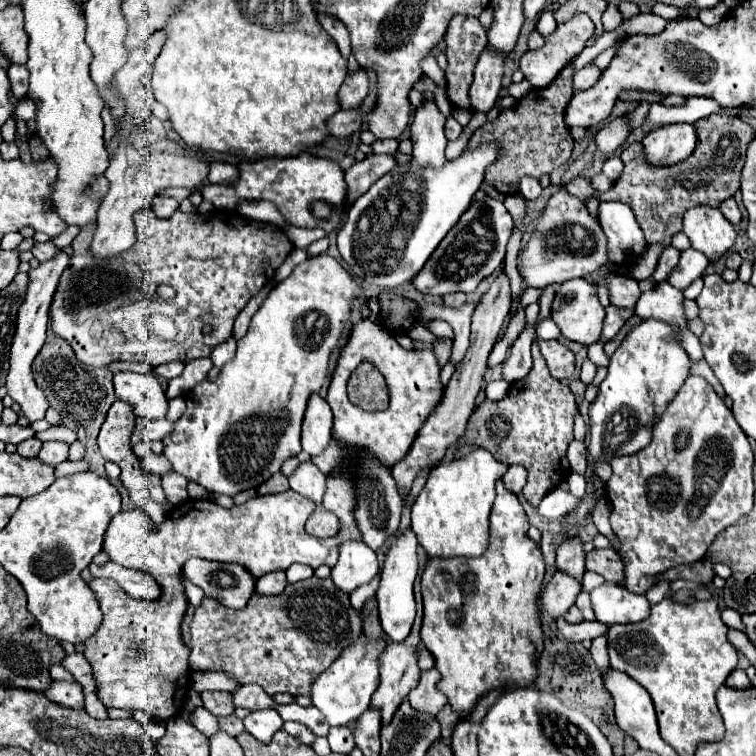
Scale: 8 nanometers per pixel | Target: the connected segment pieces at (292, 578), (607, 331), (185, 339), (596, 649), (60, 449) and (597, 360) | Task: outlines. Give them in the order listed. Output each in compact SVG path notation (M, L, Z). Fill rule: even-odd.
M291 565L285 573L287 573L287 583L297 583L313 577L313 569L309 565Z
M609 305L605 311L607 311L607 317L605 317L605 323L603 323L601 337L603 337L603 341L609 341L611 337L617 335L617 331L625 325L625 321L629 317L633 317L633 309L619 309L619 307Z
M149 207L135 213L135 227L137 243L117 259L97 261L91 255L89 243L93 239L95 225L83 227L73 241L73 257L61 275L51 305L51 329L73 347L77 359L85 365L105 367L113 361L145 361L155 367L167 361L193 361L199 357L209 357L217 345L225 343L231 337L233 321L239 311L253 295L261 291L263 285L273 279L275 271L293 251L293 243L281 229L241 217L237 211L213 211L207 215L187 215L183 211L175 211L173 217L159 219ZM163 283L171 285L177 291L175 299L171 299L171 303L179 311L179 317L173 317L177 335L171 341L155 339L151 331L147 331L149 327L141 331L141 301L157 299L155 289ZM205 325L211 327L209 333L203 333Z
M602 635L599 639L592 640L591 644L591 657L595 663L599 663L599 669L601 671L607 671L609 669L609 657L607 657L607 637Z
M47 441L39 451L39 459L47 465L57 465L69 457L69 445L63 441Z
M601 339L593 345L589 345L589 359L597 365L597 367L607 367L609 365L609 357L605 355L603 351L603 345L601 345Z

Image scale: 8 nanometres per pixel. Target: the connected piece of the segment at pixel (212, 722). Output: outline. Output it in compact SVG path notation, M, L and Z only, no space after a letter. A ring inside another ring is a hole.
M199 707L199 709L193 711L193 725L195 725L203 735L207 735L207 737L211 737L211 733L219 731L217 719L215 719L207 709L203 709L203 707Z

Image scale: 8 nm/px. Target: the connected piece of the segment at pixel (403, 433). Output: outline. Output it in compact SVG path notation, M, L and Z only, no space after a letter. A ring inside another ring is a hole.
M371 319L359 321L357 325L353 325L347 345L341 349L341 355L339 355L339 361L333 371L329 391L327 391L327 403L333 409L333 439L349 449L367 449L381 461L381 465L393 467L397 461L401 461L407 455L423 421L443 397L439 371L441 367L431 349L405 351L395 341L395 337L389 335L381 325L373 323ZM363 361L375 365L375 369L381 371L381 375L387 381L389 407L381 413L369 413L349 403L345 385L347 385L349 375Z

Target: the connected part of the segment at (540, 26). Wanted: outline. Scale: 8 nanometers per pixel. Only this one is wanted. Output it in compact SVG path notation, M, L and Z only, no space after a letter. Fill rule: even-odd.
M543 11L541 17L539 17L539 23L537 23L537 31L543 37L549 37L549 33L553 33L555 27L557 27L557 21L553 17L553 11Z

